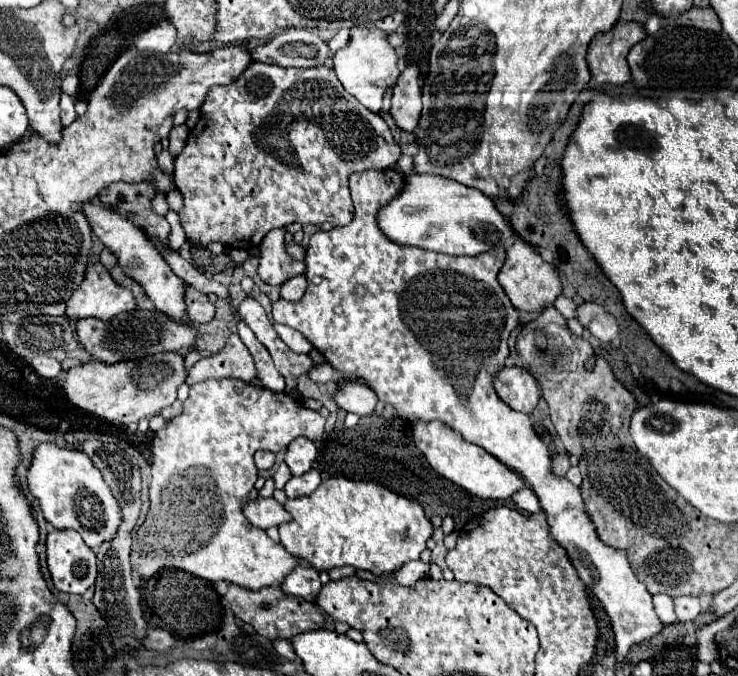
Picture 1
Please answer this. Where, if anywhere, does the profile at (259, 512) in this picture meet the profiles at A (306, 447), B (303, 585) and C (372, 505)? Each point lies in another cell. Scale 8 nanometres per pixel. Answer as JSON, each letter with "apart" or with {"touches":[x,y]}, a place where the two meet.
{"A":"apart","B":"apart","C":{"touches":[289,513]}}

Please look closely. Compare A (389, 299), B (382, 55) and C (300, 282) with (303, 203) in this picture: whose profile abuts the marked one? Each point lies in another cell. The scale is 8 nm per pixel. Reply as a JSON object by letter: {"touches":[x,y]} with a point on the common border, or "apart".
{"A":{"touches":[350,193]},"B":{"touches":[349,92]},"C":"apart"}

